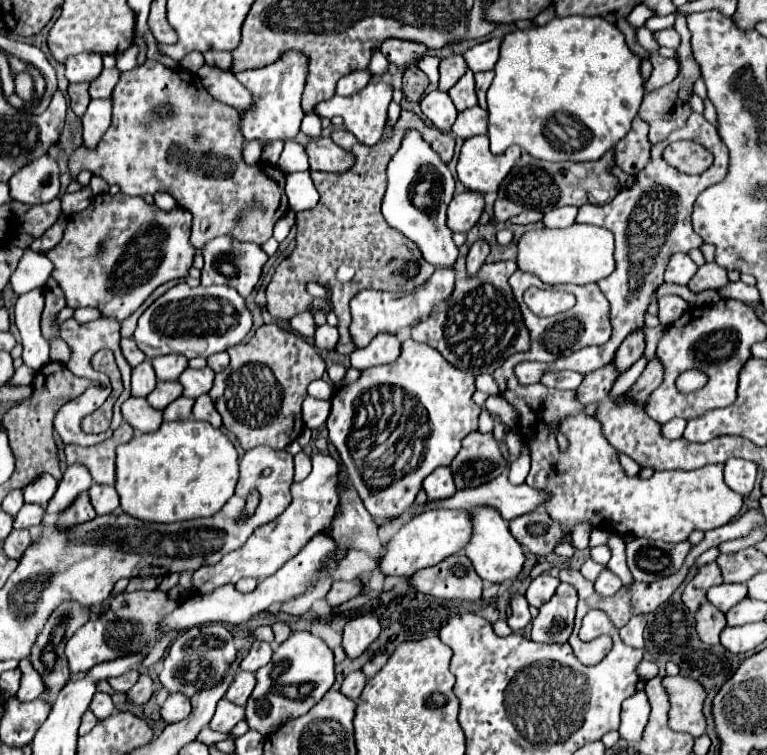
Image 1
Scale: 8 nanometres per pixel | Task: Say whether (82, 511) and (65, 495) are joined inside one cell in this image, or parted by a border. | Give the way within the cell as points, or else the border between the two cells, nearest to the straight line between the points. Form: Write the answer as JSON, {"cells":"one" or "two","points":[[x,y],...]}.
{"cells":"two","points":[[53,523],[56,517],[61,512],[64,512],[64,509],[73,504],[76,497],[88,492]]}

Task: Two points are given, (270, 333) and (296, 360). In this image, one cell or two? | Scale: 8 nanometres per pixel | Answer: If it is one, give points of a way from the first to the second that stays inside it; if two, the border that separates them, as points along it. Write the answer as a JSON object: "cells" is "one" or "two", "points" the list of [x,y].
{"cells":"one","points":[[290,362]]}

